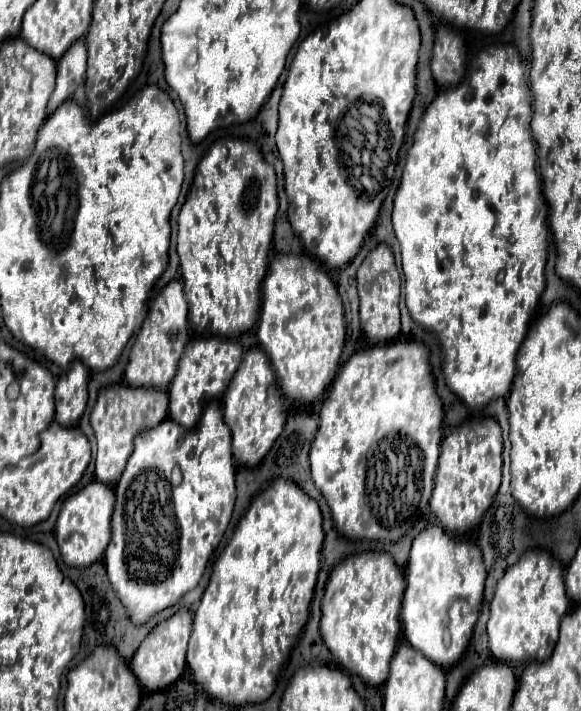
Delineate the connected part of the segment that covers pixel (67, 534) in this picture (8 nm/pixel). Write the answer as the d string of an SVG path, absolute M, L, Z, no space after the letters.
M89 482L81 492L69 496L63 502L55 534L57 534L57 542L61 548L61 558L67 566L87 568L103 558L105 548L111 540L113 506L115 506L113 486L103 484L103 482Z

